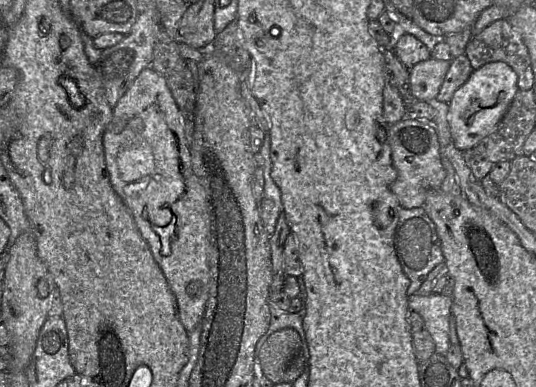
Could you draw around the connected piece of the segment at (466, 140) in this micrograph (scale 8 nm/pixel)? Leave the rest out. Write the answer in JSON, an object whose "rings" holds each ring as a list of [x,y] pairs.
{"rings":[[[491,62],[474,70],[469,79],[455,91],[449,104],[447,121],[454,146],[465,151],[493,133],[518,91],[517,74],[505,62]]]}

